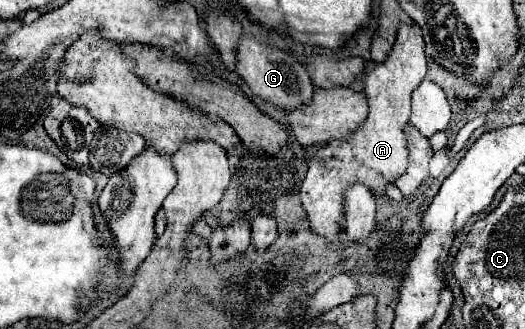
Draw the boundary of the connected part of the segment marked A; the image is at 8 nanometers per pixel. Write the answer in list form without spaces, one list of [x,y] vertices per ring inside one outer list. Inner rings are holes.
[[[401,24],[397,28],[395,44],[393,44],[391,52],[387,54],[387,58],[383,62],[377,62],[373,66],[373,70],[369,74],[365,74],[365,78],[363,78],[363,94],[367,96],[367,104],[369,104],[369,114],[367,114],[363,126],[359,126],[359,130],[351,132],[351,136],[347,140],[327,142],[309,162],[309,170],[301,184],[299,196],[301,196],[303,208],[307,212],[307,218],[309,218],[315,234],[321,234],[321,236],[333,240],[337,236],[337,232],[341,230],[341,220],[343,220],[341,200],[343,200],[343,190],[347,188],[347,184],[359,180],[359,182],[367,184],[373,194],[385,194],[387,182],[393,182],[399,174],[405,172],[407,140],[403,134],[403,126],[409,122],[409,114],[411,114],[411,92],[413,92],[413,88],[417,88],[421,84],[421,80],[425,78],[425,72],[427,72],[427,56],[425,56],[425,40],[423,40],[421,28],[417,24]]]

